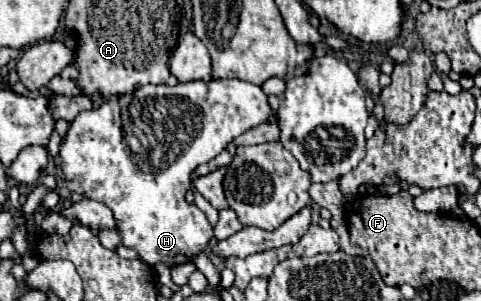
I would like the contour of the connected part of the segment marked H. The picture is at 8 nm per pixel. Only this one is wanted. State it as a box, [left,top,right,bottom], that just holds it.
[59,79,273,267]

